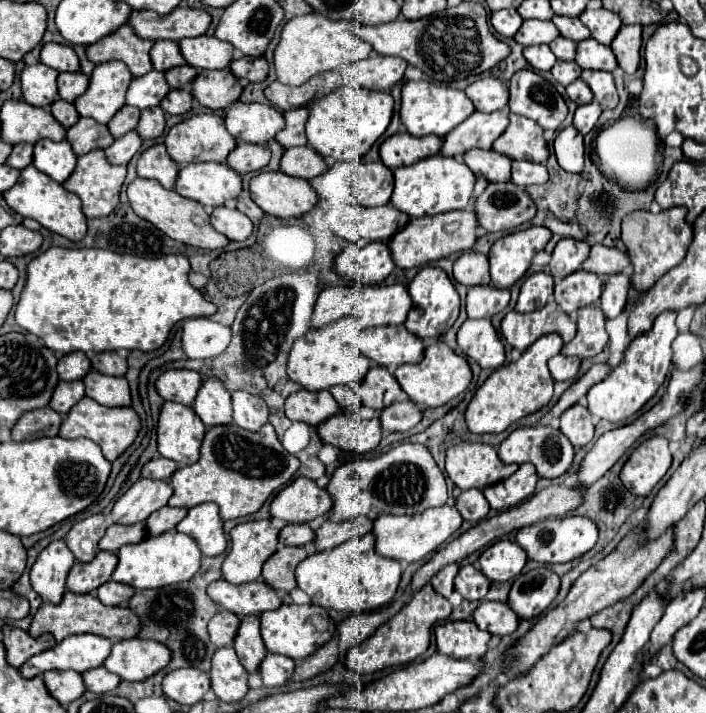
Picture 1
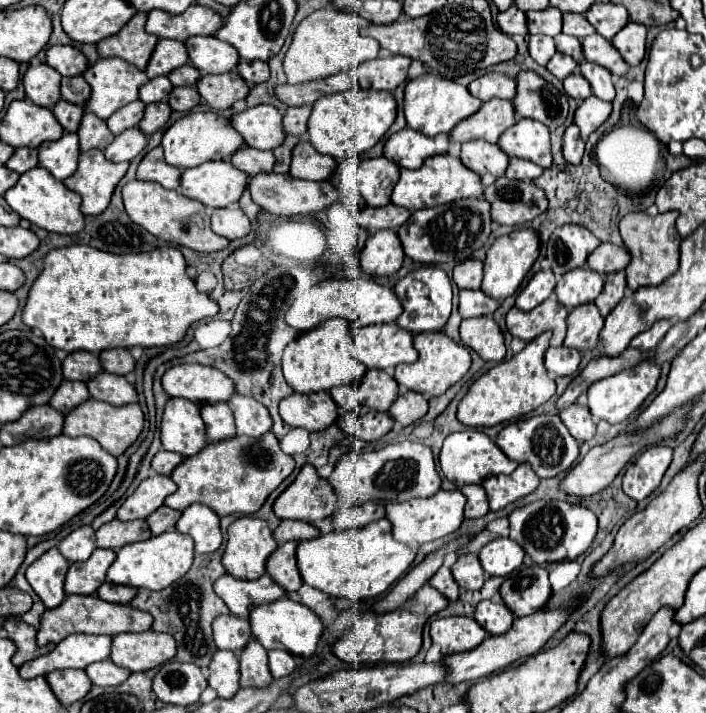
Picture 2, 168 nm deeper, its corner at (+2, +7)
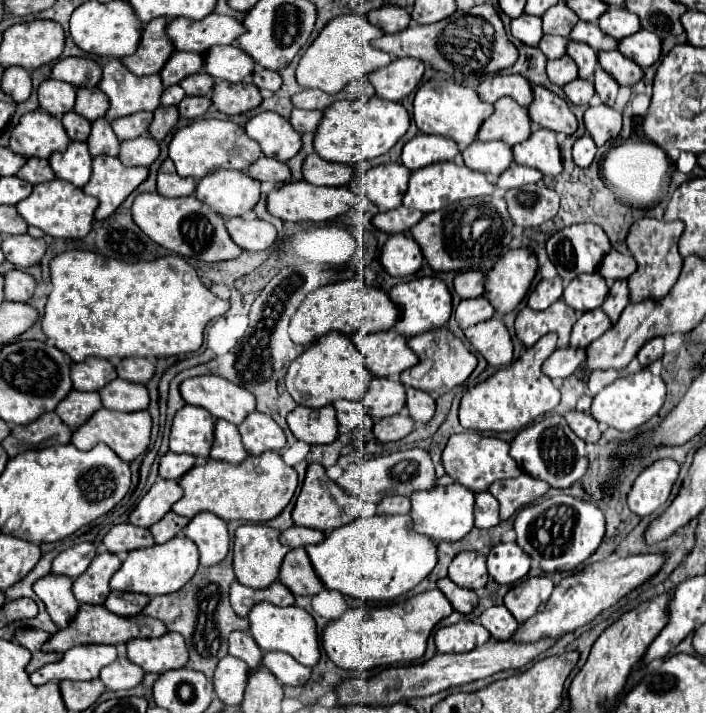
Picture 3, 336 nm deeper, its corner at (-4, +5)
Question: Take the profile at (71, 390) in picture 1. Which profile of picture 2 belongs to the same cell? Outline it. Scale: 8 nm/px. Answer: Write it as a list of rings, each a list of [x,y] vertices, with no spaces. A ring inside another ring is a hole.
[[[64,381],[56,393],[50,399],[50,405],[60,411],[62,415],[68,415],[74,407],[78,407],[80,403],[84,403],[86,399],[90,399],[86,383],[82,381]]]

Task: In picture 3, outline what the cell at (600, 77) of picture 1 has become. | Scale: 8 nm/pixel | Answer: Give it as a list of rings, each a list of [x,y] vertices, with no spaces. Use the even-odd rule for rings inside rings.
[[[600,65],[596,67],[596,71],[594,71],[594,87],[596,87],[596,95],[602,99],[602,103],[604,105],[614,105],[614,101],[616,101],[616,95],[618,95],[618,81],[610,75],[610,73],[606,73]]]

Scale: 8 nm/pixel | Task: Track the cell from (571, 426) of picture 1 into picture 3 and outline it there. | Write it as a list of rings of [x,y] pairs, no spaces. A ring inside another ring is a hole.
[[[568,411],[564,415],[564,419],[568,421],[570,429],[586,443],[596,443],[600,439],[600,429],[598,429],[598,423],[592,415],[586,415],[580,411]]]

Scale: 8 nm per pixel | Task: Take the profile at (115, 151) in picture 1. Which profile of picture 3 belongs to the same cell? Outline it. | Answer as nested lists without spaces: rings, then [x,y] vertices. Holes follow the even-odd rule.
[[[140,135],[130,141],[120,143],[118,159],[126,165],[144,165],[148,167],[158,157],[158,141],[154,141],[150,135]]]

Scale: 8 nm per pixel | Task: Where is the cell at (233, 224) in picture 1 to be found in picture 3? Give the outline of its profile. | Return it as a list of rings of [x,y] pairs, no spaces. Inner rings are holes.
[[[230,217],[226,219],[226,231],[236,245],[250,251],[268,249],[276,239],[276,229],[256,217]]]

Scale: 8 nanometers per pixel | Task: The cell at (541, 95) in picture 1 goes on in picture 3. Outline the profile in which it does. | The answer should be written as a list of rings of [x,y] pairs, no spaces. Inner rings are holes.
[[[534,85],[532,91],[534,91],[534,99],[528,107],[530,119],[544,129],[562,131],[566,135],[572,135],[578,127],[578,121],[574,113],[570,111],[568,103],[542,85]]]

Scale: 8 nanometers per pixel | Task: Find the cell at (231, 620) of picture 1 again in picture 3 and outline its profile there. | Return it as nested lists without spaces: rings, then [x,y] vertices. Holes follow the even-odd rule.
[[[232,631],[228,641],[230,641],[228,653],[232,657],[238,657],[238,659],[246,661],[250,665],[250,669],[256,669],[260,665],[260,661],[262,661],[260,647],[254,643],[254,639],[248,631]]]

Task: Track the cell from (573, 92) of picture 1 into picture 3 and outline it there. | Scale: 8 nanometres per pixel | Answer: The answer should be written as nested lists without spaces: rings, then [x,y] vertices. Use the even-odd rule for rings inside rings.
[[[574,79],[574,81],[570,81],[568,85],[564,85],[564,93],[568,95],[568,99],[570,99],[574,105],[580,105],[580,103],[588,103],[596,91],[594,91],[592,81]]]

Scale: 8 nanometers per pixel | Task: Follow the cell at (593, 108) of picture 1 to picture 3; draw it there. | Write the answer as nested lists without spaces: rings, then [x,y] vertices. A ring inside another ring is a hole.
[[[598,105],[598,107],[588,107],[584,113],[584,125],[588,133],[592,135],[594,143],[600,147],[608,139],[616,137],[622,129],[622,115],[614,111],[612,107]]]

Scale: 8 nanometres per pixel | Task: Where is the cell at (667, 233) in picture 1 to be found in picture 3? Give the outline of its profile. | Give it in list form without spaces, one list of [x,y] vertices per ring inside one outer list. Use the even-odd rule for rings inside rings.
[[[642,217],[632,223],[626,243],[632,253],[632,257],[638,263],[638,269],[628,277],[628,287],[630,287],[630,301],[644,301],[644,299],[662,299],[678,281],[680,271],[682,271],[682,255],[678,251],[678,239],[684,231],[682,221],[658,221],[658,219],[648,219]]]

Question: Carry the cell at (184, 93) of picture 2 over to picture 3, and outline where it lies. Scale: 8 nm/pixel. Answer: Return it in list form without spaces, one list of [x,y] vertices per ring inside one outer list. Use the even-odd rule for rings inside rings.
[[[194,95],[194,97],[184,97],[180,103],[178,103],[178,111],[182,117],[186,119],[196,119],[200,115],[206,113],[206,109],[210,107],[210,97],[204,97],[204,95]]]

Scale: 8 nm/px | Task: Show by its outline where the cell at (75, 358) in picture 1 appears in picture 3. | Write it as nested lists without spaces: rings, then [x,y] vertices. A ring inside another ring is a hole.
[[[86,357],[82,363],[72,365],[72,383],[78,391],[98,391],[110,379],[116,379],[116,369],[110,361],[100,357]],[[108,371],[108,379],[106,379]]]

